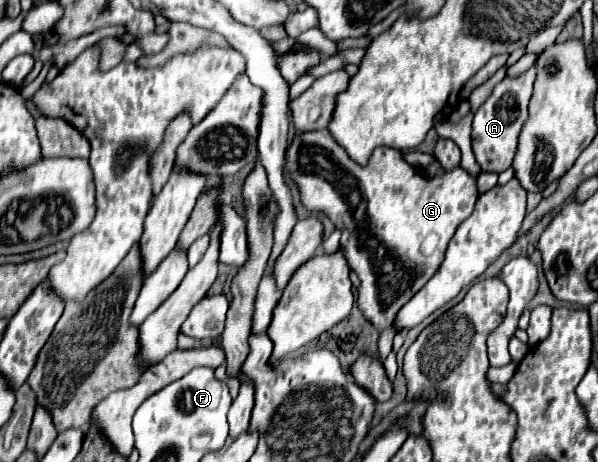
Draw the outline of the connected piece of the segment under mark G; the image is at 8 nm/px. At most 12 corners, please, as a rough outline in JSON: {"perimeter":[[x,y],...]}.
{"perimeter":[[329,130],[285,172],[343,232],[357,306],[379,330],[433,278],[477,200],[395,148],[363,168]]}

